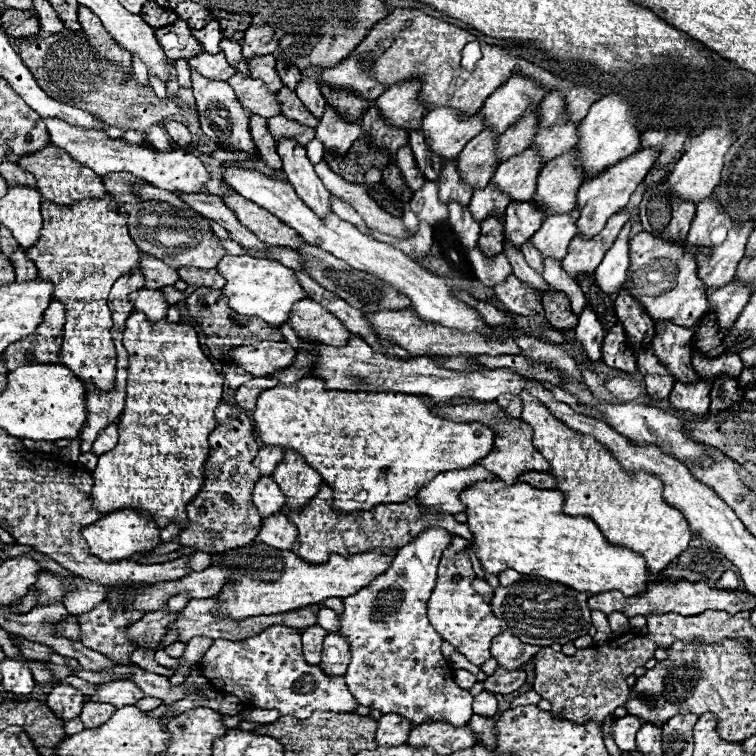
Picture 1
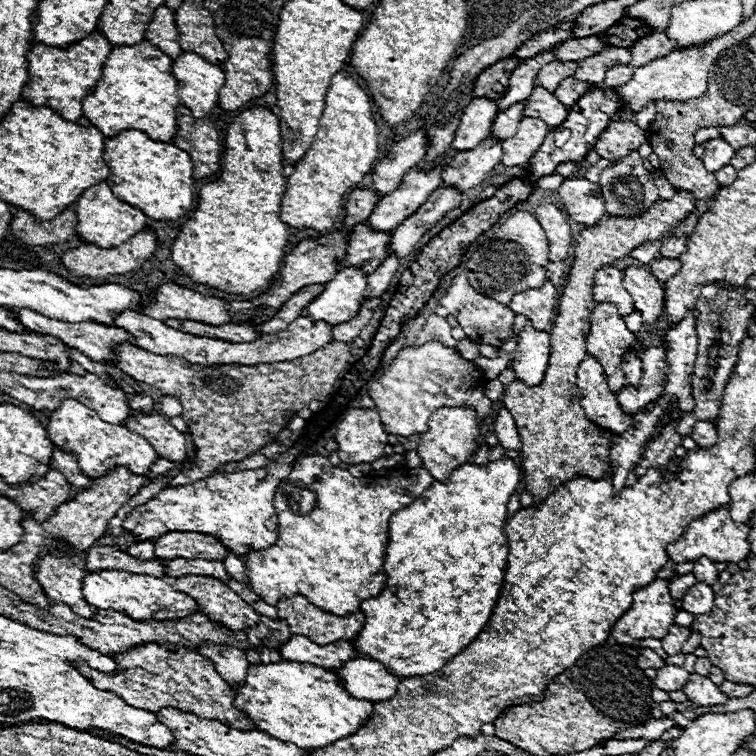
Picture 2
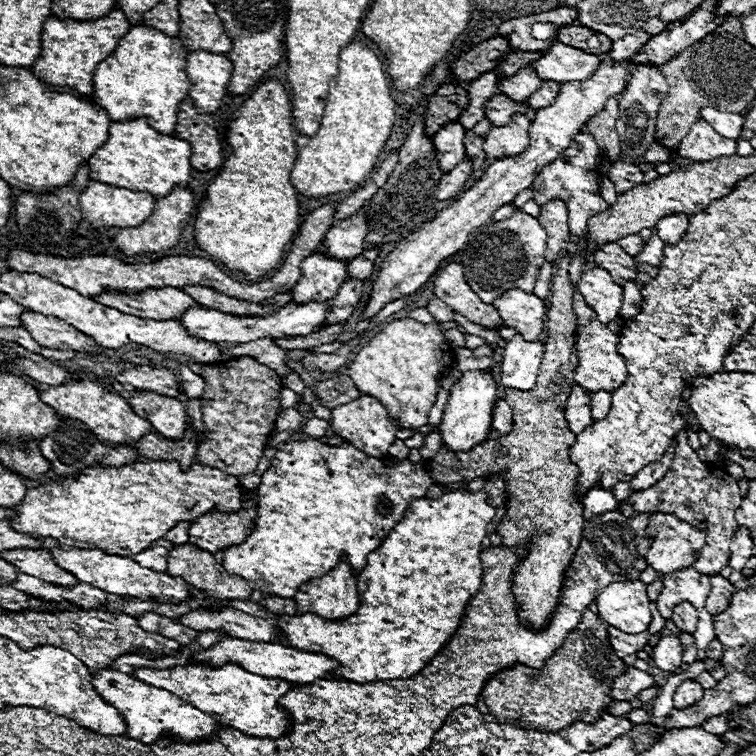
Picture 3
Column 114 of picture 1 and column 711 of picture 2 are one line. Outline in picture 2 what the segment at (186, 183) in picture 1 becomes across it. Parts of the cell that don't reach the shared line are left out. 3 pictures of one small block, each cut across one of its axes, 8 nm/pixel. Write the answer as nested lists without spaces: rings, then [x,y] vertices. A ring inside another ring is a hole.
[[[724,138],[704,142],[704,150],[706,152],[704,152],[702,162],[708,172],[718,172],[726,164],[730,164],[730,160],[734,158],[734,152],[736,152]]]

